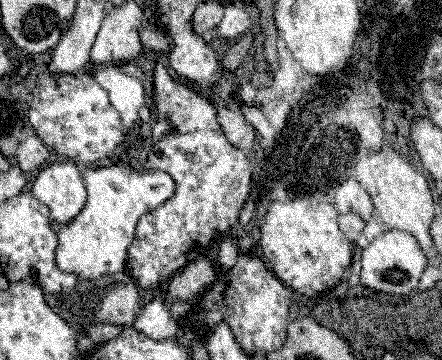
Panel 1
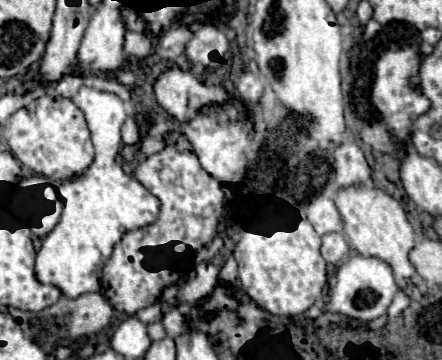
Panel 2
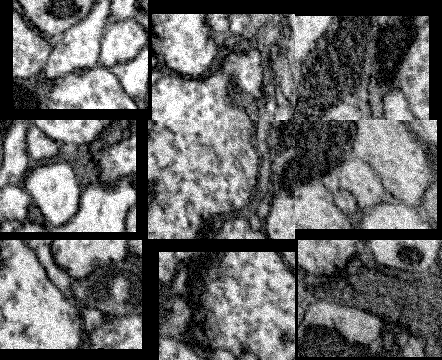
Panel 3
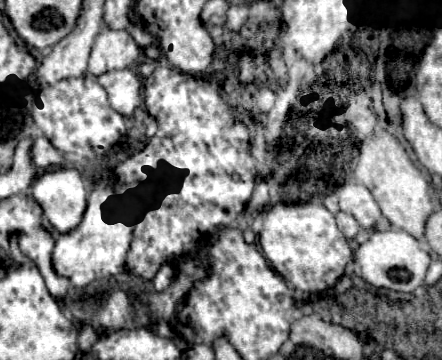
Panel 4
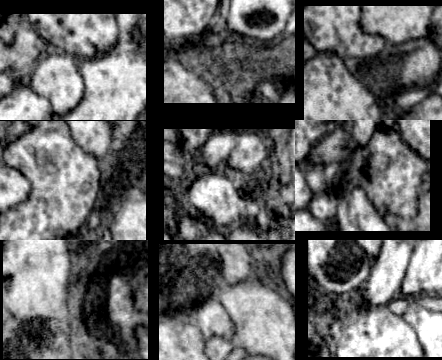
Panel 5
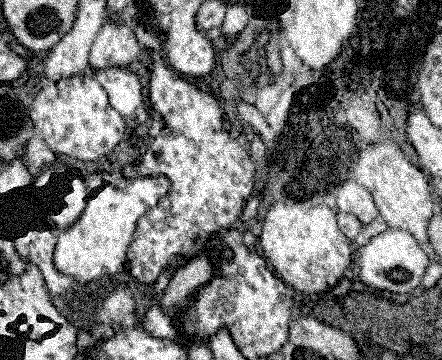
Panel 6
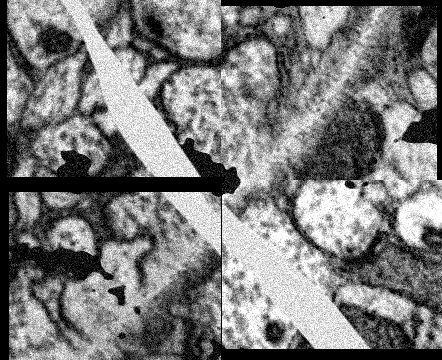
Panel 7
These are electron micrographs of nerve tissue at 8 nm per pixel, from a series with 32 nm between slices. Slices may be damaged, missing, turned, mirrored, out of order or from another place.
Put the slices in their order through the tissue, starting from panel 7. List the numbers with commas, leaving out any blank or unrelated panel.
7, 3, 4, 6, 1, 5, 2

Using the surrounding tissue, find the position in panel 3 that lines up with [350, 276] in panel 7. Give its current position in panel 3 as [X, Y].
[323, 293]

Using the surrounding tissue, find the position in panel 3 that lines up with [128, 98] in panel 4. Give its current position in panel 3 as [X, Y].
[141, 83]

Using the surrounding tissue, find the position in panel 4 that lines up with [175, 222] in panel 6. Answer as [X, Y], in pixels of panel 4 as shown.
[175, 222]

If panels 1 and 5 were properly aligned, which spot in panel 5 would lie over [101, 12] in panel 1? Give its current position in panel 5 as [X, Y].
[409, 248]

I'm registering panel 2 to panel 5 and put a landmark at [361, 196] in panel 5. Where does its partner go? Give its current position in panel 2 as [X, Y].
[201, 346]

